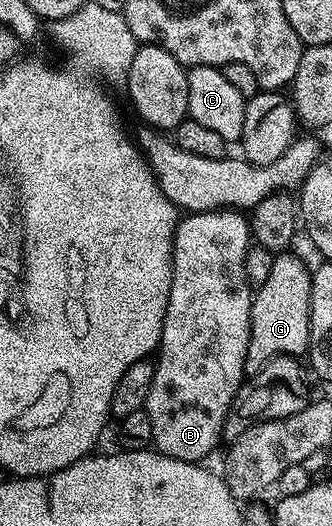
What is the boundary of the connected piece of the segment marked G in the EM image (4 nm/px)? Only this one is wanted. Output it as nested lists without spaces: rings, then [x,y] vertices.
[[[285,250],[273,255],[270,274],[261,288],[255,289],[250,310],[250,342],[245,373],[261,372],[276,356],[303,357],[308,351],[310,338],[310,294],[312,272],[300,256],[291,256]]]

